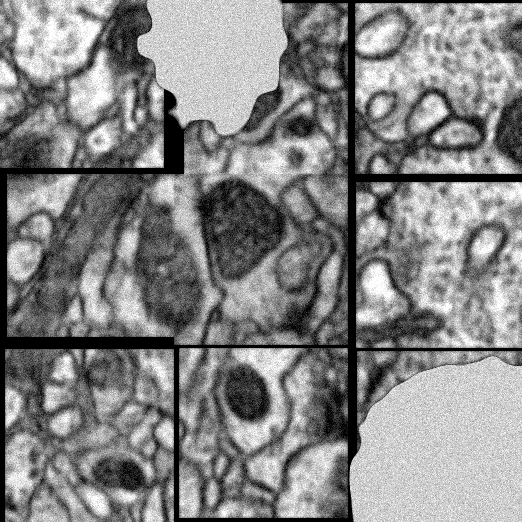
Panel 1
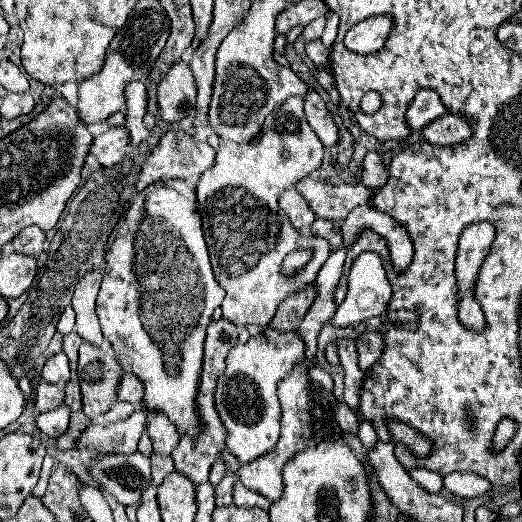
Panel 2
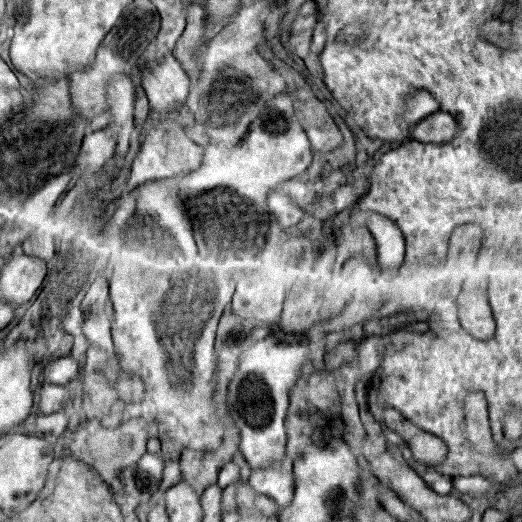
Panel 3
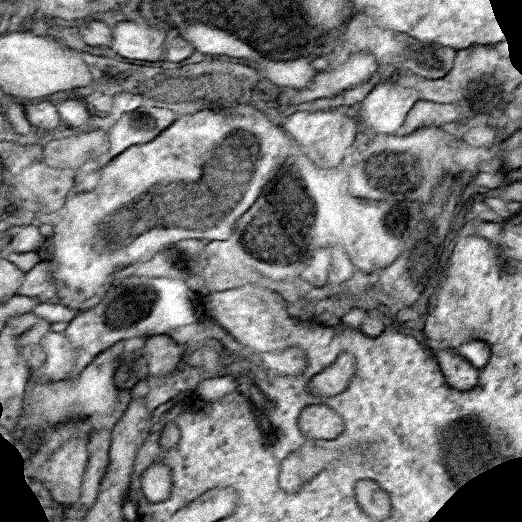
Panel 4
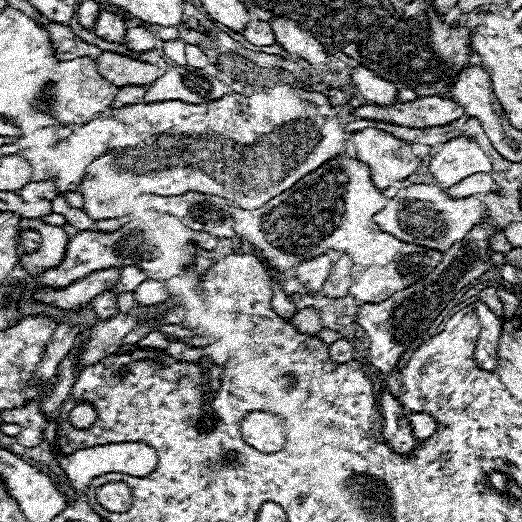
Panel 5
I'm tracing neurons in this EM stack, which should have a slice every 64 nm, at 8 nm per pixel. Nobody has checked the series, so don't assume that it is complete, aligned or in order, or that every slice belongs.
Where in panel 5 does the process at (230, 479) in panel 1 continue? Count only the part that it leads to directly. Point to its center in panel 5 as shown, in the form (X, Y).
(36, 208)

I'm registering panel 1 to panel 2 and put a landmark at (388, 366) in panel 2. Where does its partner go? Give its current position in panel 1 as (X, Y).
(396, 368)

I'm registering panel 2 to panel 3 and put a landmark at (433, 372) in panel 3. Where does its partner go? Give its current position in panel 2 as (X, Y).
(424, 371)

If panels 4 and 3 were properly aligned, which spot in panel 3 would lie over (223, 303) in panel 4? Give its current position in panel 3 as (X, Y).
(292, 314)

